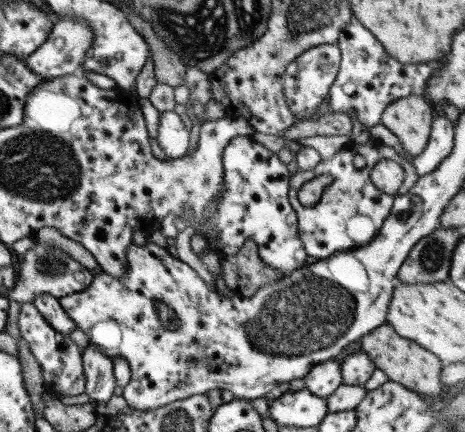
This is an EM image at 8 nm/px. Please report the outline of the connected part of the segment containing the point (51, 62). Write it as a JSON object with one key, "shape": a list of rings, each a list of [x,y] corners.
{"shape":[[[78,17],[60,18],[51,28],[47,39],[30,56],[23,59],[24,64],[37,74],[39,79],[52,80],[55,77],[74,75],[89,51],[92,39],[92,29],[86,25],[86,21]]]}

